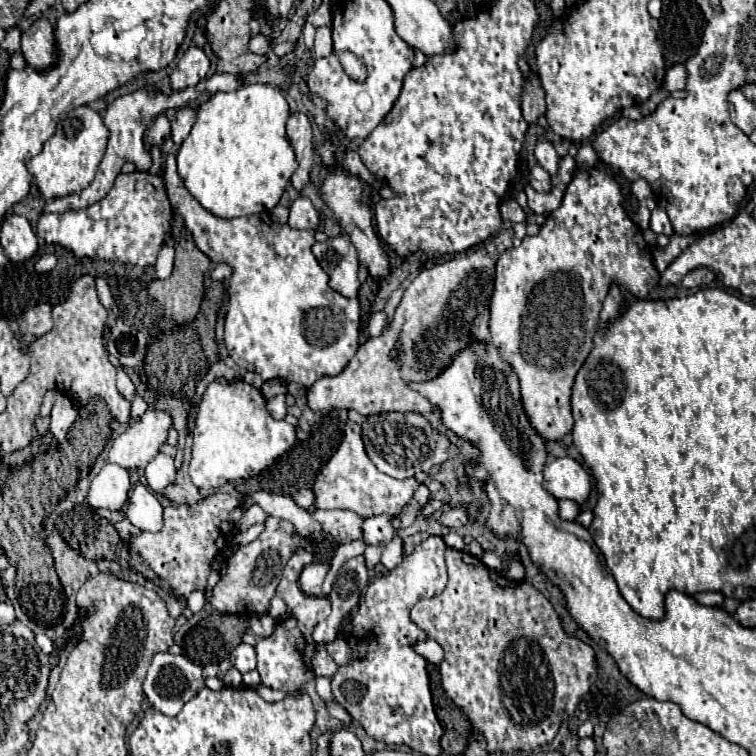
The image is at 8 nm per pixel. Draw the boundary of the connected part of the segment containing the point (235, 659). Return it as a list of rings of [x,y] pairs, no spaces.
[[[240,643],[232,653],[230,653],[230,661],[232,665],[240,671],[240,673],[248,673],[256,669],[256,651],[252,645]]]

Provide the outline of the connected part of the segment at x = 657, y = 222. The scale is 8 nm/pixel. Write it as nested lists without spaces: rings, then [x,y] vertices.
[[[656,207],[654,211],[652,211],[652,217],[650,217],[650,229],[654,231],[654,233],[664,233],[664,235],[668,235],[668,237],[672,237],[672,225],[670,225],[670,219],[668,219],[668,215],[666,215],[666,211],[662,209],[662,207]]]

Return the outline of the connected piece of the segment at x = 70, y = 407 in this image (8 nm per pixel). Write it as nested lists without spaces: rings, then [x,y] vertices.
[[[58,391],[58,397],[56,397],[56,403],[52,407],[52,415],[50,417],[52,417],[50,433],[54,435],[54,441],[60,443],[60,441],[64,441],[70,425],[78,417],[78,407],[76,407],[74,399],[68,393]]]

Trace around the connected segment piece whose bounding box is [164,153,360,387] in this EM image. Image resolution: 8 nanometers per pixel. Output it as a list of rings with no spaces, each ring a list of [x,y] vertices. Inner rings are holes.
[[[168,153],[164,185],[174,211],[178,211],[184,219],[184,225],[194,237],[196,247],[212,261],[212,263],[228,263],[232,267],[232,277],[228,281],[228,311],[224,321],[224,345],[228,355],[234,361],[246,361],[256,373],[262,375],[264,381],[280,377],[284,381],[296,381],[304,387],[310,387],[320,377],[334,377],[342,373],[348,361],[356,355],[358,349],[358,329],[360,329],[360,305],[358,299],[342,297],[328,285],[328,275],[318,265],[312,245],[314,245],[314,229],[298,231],[288,225],[274,225],[265,219],[264,211],[252,217],[238,219],[222,219],[206,211],[184,187],[182,179],[176,173],[176,155]],[[260,223],[268,223],[268,237],[260,231]]]

